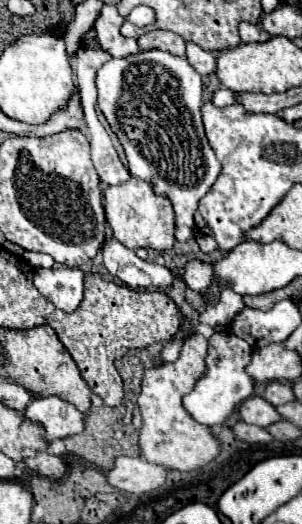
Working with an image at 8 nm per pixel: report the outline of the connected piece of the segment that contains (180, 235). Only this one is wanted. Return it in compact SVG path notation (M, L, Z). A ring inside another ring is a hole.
M148 50L148 52L138 52L136 56L130 58L112 58L110 62L106 62L98 70L96 86L98 86L98 106L124 146L130 174L142 178L152 186L154 194L166 196L172 202L172 208L176 212L176 240L188 242L190 238L194 238L196 232L194 224L196 206L220 176L220 162L206 140L200 118L200 98L204 88L202 76L196 74L196 70L192 70L186 58L178 58L162 50Z

